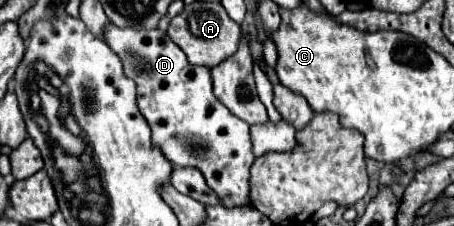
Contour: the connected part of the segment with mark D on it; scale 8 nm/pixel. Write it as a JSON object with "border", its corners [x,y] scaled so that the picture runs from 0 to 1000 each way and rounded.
{"border":[[[240,111],[236,137],[231,137],[231,190],[267,252],[267,270],[271,270],[271,288],[275,288],[275,332],[302,367],[302,465],[306,465],[315,518],[324,527],[324,544],[328,544],[328,562],[333,562],[333,580],[337,580],[337,633],[359,668],[359,686],[363,686],[381,730],[390,730],[390,739],[399,739],[399,730],[434,739],[434,748],[447,765],[447,783],[456,792],[456,819],[491,881],[491,907],[496,907],[496,916],[548,907],[548,748],[553,748],[553,730],[557,730],[557,712],[562,712],[562,695],[557,695],[557,677],[553,677],[548,553],[544,553],[540,535],[531,535],[526,518],[518,518],[518,509],[469,420],[469,358],[465,358],[460,305],[456,305],[456,296],[430,296],[430,288],[421,288],[421,279],[412,270],[407,235],[399,226],[399,208],[385,199],[385,190],[381,190],[363,146],[355,146],[350,128],[337,128],[337,137],[297,137],[297,128],[289,128],[289,119],[271,119],[271,128],[267,128],[267,119]]]}

